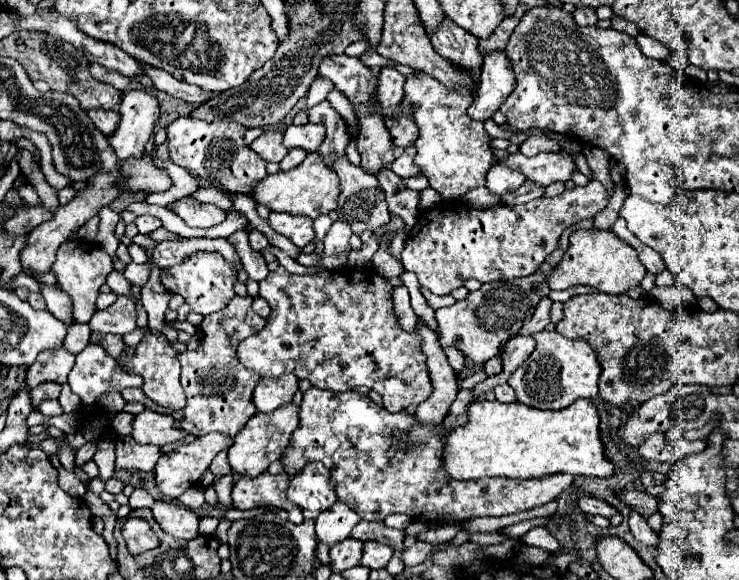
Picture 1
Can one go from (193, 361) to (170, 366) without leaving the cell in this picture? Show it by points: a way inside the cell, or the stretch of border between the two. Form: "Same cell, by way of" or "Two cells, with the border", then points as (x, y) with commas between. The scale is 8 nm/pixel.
Two cells, with the border (141, 387), (148, 398), (151, 398), (162, 407), (174, 410), (184, 408), (185, 394), (183, 385), (181, 385), (179, 353)

